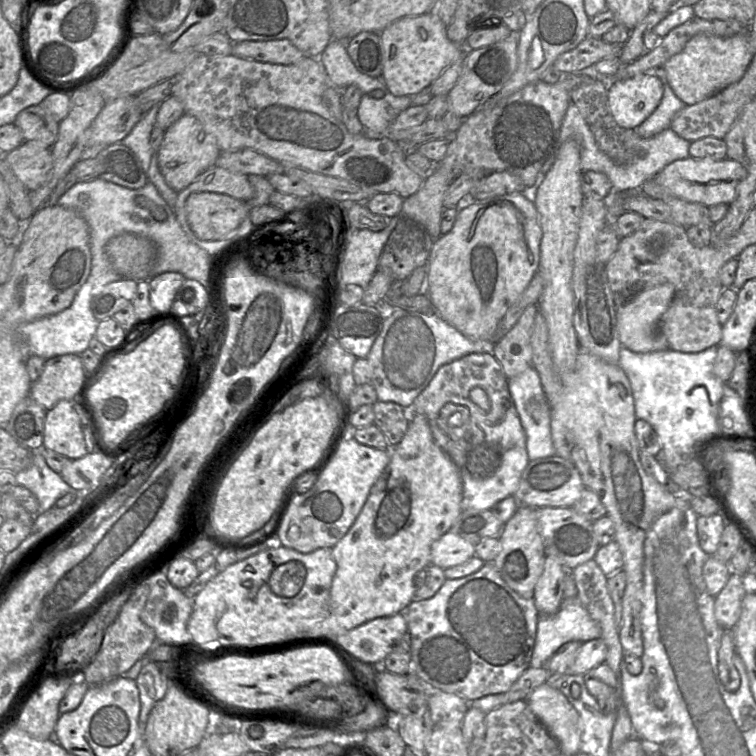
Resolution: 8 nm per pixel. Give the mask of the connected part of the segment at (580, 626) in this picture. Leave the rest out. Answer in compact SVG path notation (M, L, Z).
M578 596L564 597L558 611L552 615L539 613L535 645L530 666L545 666L550 657L565 643L581 643L600 638L601 628L591 618Z

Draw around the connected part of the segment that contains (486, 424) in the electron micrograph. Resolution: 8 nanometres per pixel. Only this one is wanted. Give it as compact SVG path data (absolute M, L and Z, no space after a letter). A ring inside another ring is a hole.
M471 353L441 366L411 407L404 408L408 422L413 421L416 414L427 417L434 441L459 469L463 482L462 511L491 509L504 498L514 496L530 460L526 450L526 434L509 392L508 378L492 353ZM475 387L487 393L489 411L483 411L471 401L469 393ZM447 403L462 405L469 410L469 430L458 440L452 440L437 425L440 410Z

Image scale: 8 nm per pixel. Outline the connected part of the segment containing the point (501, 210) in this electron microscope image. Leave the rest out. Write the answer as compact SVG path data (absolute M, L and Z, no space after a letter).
M511 193L477 201L457 214L452 229L434 240L428 259L426 293L434 310L475 340L490 340L497 324L524 292L540 264L542 228L531 194Z

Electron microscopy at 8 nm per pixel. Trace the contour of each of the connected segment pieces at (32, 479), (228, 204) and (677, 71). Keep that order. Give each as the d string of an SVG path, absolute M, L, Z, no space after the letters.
M41 450L31 451L31 464L16 473L15 477L19 485L29 489L37 497L39 513L43 513L55 506L56 501L62 496L77 491L47 465Z
M194 192L185 203L187 223L204 241L221 240L248 216L248 203L214 192Z
M747 27L746 33L731 37L695 35L680 53L672 56L664 64L663 68L675 95L686 105L693 105L738 82L746 73L752 58Z

